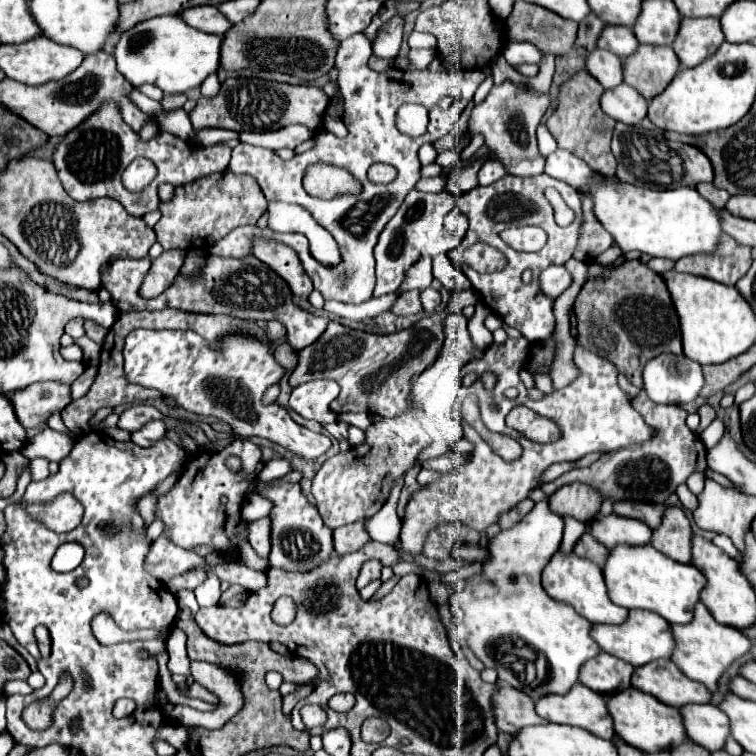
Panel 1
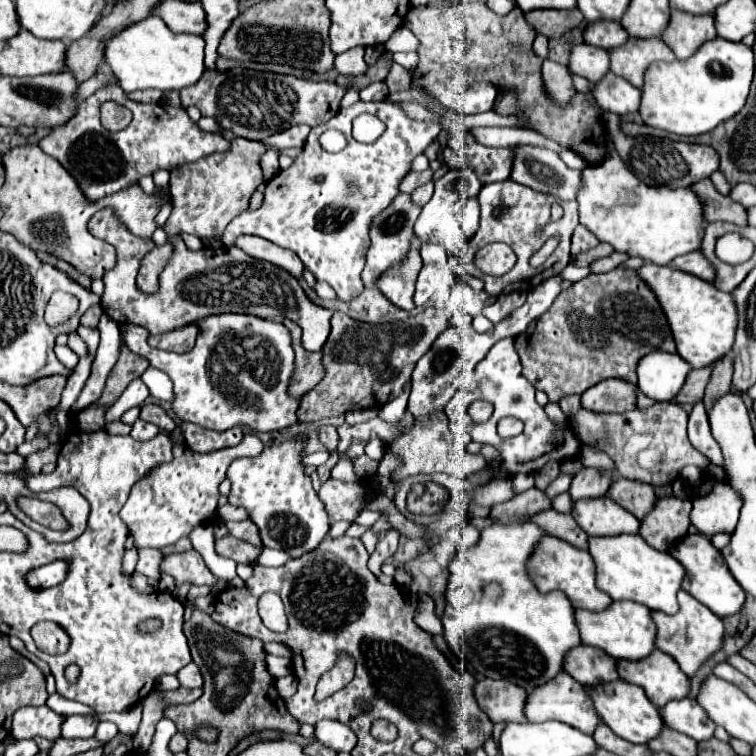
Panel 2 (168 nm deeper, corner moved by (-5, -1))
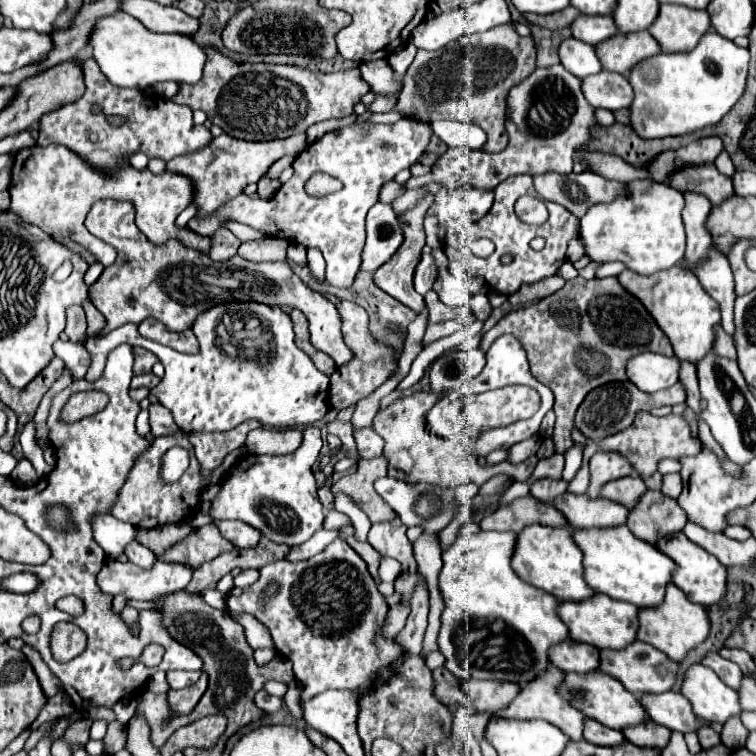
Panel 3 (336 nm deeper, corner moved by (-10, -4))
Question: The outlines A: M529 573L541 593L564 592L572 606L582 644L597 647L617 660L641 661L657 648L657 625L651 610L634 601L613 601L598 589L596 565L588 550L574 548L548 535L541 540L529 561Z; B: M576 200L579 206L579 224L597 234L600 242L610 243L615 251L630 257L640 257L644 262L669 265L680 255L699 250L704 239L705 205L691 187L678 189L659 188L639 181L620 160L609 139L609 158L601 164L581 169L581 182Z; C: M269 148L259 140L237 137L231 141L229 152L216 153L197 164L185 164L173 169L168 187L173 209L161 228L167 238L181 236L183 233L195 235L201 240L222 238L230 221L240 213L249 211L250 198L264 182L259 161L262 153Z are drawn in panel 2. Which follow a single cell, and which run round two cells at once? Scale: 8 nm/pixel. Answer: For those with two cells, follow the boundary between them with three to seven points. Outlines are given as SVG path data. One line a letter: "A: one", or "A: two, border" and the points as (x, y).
A: two, border (613, 601), (603, 611), (595, 612), (587, 611), (583, 608), (575, 609)
B: one
C: one

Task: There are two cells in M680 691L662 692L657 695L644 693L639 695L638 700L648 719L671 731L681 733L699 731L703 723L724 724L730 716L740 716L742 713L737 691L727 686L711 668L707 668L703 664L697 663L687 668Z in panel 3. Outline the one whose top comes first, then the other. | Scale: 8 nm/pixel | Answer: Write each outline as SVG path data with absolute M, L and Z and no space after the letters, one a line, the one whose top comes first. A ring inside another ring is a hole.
M703 664L687 668L680 691L680 695L691 703L693 714L703 723L724 724L730 716L742 713L737 691Z
M680 692L644 693L638 700L648 719L671 731L686 733L701 729L703 722L693 714L691 703Z

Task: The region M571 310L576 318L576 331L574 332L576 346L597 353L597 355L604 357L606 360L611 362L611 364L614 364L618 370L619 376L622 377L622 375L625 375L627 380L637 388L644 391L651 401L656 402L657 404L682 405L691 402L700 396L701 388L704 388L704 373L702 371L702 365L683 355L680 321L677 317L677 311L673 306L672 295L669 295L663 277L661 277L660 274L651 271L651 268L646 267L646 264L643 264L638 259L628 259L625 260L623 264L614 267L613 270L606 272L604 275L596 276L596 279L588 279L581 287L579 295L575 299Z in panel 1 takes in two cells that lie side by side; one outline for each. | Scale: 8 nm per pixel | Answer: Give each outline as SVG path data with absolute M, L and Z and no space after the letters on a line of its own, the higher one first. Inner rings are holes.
M638 259L625 260L604 275L588 279L581 287L571 310L576 318L576 346L604 357L616 366L619 376L625 375L639 389L642 389L642 368L649 360L666 353L683 355L680 321L673 306L672 295L669 295L663 277Z
M666 353L642 368L642 391L657 404L682 405L695 400L704 388L702 365L685 355Z

